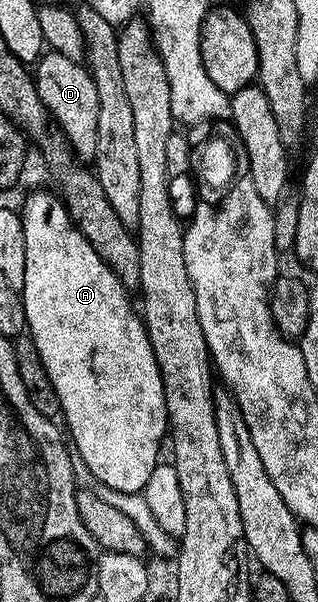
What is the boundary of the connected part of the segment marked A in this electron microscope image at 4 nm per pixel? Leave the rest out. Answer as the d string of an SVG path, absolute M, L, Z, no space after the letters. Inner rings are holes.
M52 190L33 191L25 199L25 208L20 208L19 214L23 221L23 233L27 245L27 261L25 262L25 280L21 296L25 302L27 321L25 322L27 333L35 341L35 349L39 349L39 357L43 357L43 365L47 369L47 377L51 377L51 385L55 385L55 393L59 393L61 402L61 415L65 419L64 426L67 428L68 438L73 438L72 446L77 446L76 454L80 462L87 465L89 475L97 478L105 487L110 487L117 495L135 495L141 493L147 485L148 477L159 462L157 454L161 451L161 442L164 444L167 439L167 428L169 418L167 417L167 405L163 393L163 381L159 373L159 365L155 361L155 353L151 349L149 332L145 330L145 324L138 312L129 304L130 292L119 281L117 274L104 263L91 249L91 241L83 237L83 233L73 226L73 219L69 211L61 202L60 198Z

